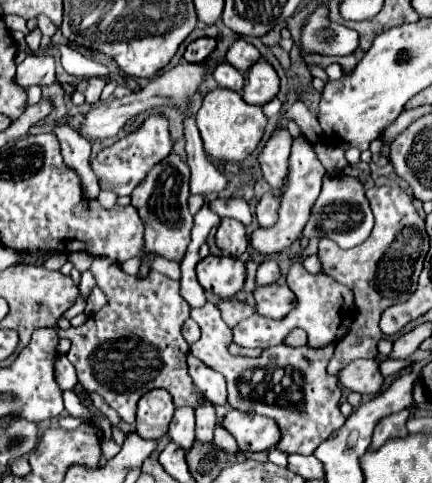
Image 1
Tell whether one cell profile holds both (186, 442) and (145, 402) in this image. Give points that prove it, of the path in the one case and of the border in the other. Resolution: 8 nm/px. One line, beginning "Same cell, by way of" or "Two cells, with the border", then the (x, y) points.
Two cells, with the border (167, 434), (170, 422), (172, 421), (175, 412), (175, 407)

